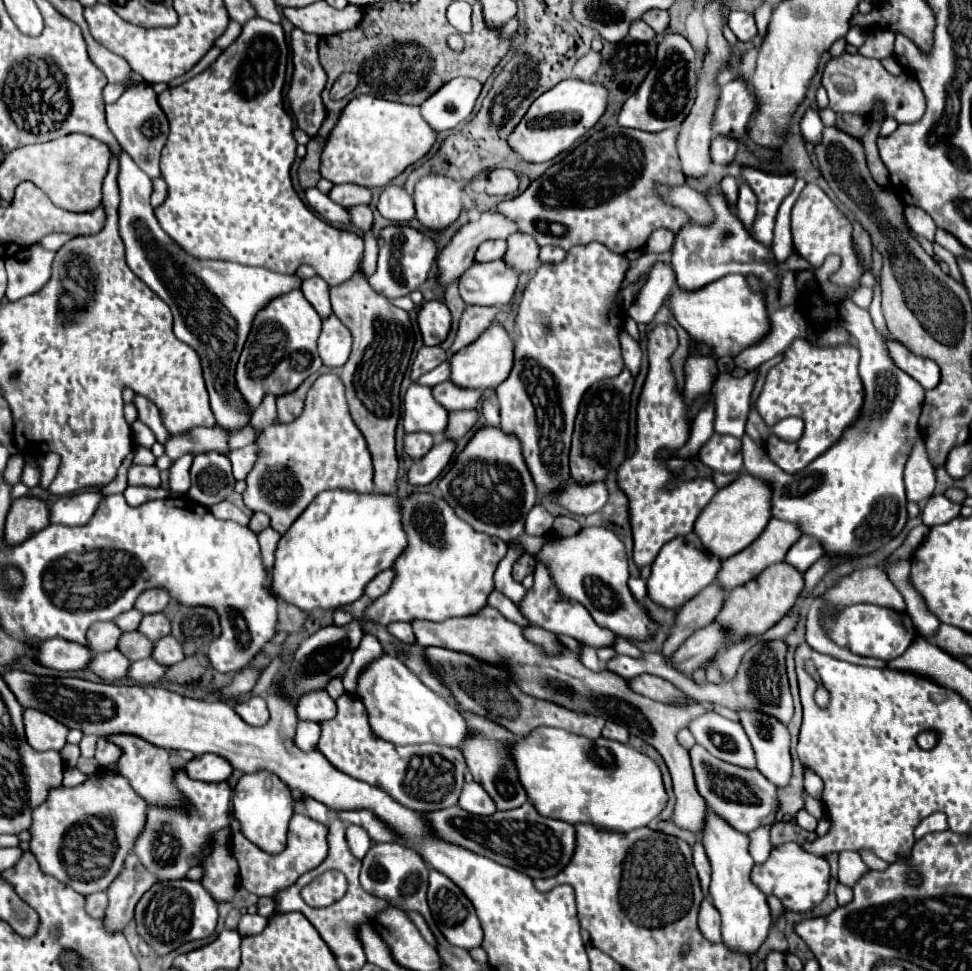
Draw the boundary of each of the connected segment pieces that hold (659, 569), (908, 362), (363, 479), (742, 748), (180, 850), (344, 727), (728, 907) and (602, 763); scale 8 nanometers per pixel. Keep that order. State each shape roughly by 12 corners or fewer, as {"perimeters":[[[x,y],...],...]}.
{"perimeters":[[[691,531],[663,545],[647,593],[679,609],[711,585],[723,559]],[[889,337],[889,357],[923,389],[939,385],[935,361],[907,351]],[[337,375],[301,417],[251,417],[243,501],[283,535],[325,489],[373,493],[371,453]],[[707,713],[689,725],[713,757],[755,769],[741,723]],[[175,769],[187,807],[147,807],[133,853],[185,879],[229,827],[231,787]],[[357,695],[321,723],[319,751],[415,811],[457,805],[459,749],[371,735]],[[707,809],[701,843],[723,943],[753,955],[767,897],[751,881],[749,835]],[[539,727],[513,745],[543,817],[627,833],[667,805],[657,763]]]}

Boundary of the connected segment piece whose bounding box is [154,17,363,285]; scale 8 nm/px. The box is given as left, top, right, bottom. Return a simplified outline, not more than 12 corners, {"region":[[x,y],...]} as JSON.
{"region":[[283,27],[158,96],[154,212],[193,257],[353,275],[293,189]]}

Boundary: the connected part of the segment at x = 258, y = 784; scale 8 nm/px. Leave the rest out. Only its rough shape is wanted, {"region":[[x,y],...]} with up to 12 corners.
{"region":[[275,773],[239,779],[233,813],[249,841],[279,853],[295,801]]}

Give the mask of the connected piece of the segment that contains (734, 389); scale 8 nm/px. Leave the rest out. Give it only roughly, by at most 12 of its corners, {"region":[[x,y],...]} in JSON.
{"region":[[759,369],[719,374],[715,431],[742,438]]}

